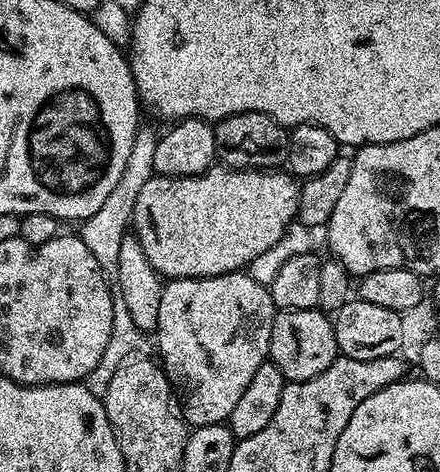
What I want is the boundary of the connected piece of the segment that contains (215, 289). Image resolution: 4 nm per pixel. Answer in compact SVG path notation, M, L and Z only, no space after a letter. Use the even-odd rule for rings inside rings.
M238 271L219 275L218 277L192 277L191 279L170 280L162 288L161 298L159 299L159 323L155 330L155 349L161 352L159 361L164 366L165 373L169 376L169 382L173 384L174 390L181 403L181 412L184 413L186 422L190 426L198 425L220 425L228 422L231 411L235 411L235 403L239 403L239 398L243 396L243 391L247 391L247 383L255 379L255 371L259 371L261 364L268 358L269 344L271 343L271 327L275 310L273 300L269 294L268 288L255 281L248 272Z

